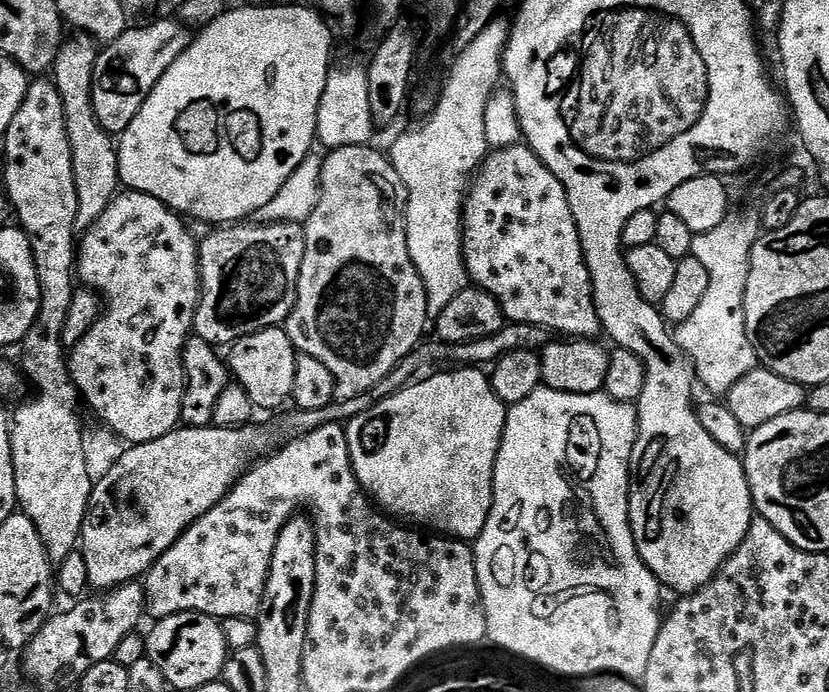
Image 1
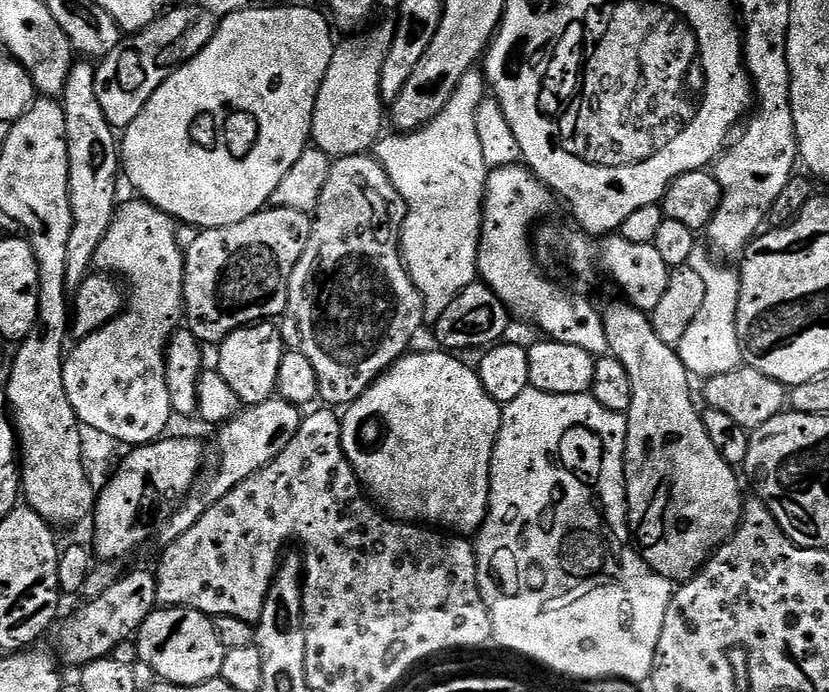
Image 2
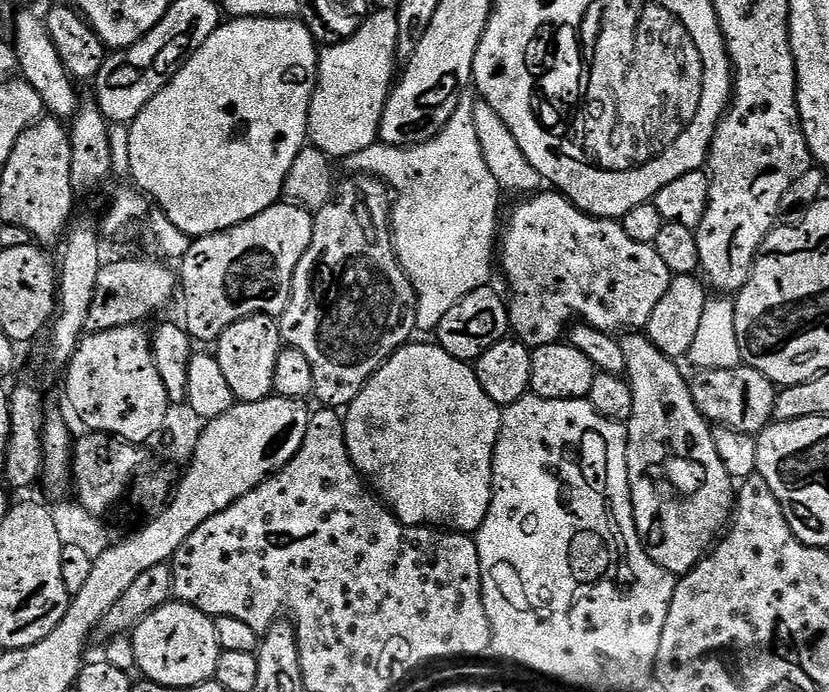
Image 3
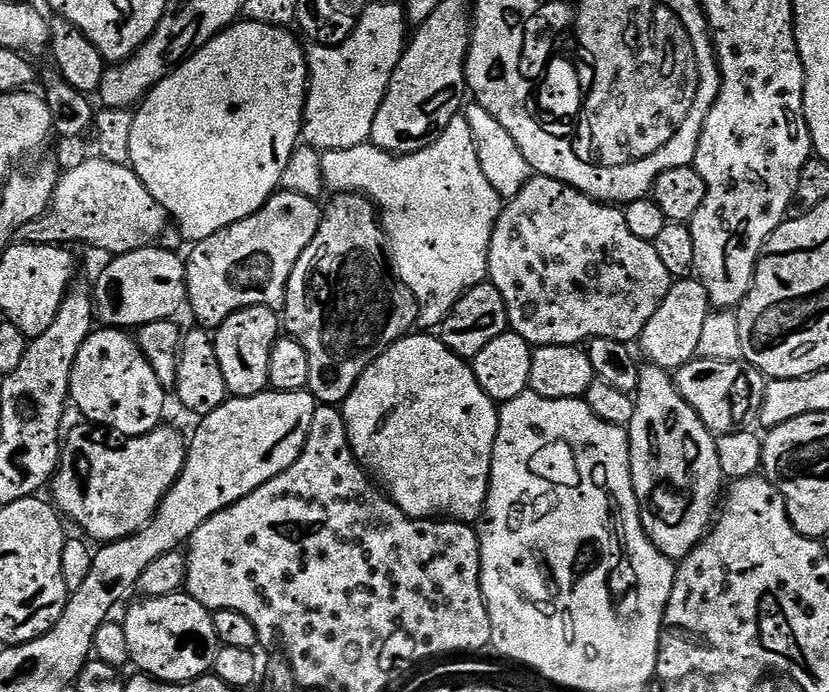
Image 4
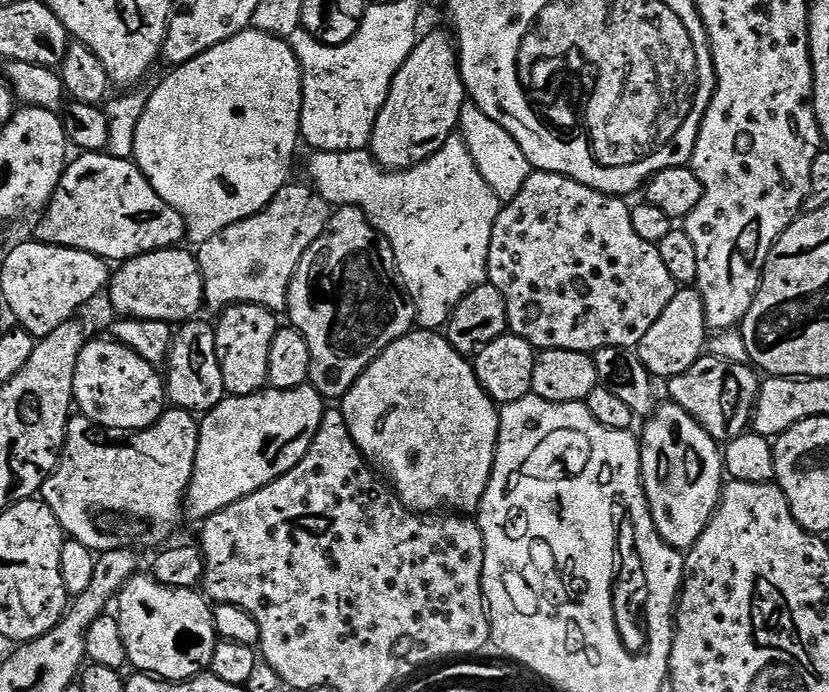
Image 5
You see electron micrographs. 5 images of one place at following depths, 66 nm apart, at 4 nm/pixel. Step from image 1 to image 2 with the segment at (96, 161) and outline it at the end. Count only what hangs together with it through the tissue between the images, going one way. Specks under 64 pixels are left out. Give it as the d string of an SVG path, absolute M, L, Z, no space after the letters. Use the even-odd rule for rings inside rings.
M88 60L75 61L60 95L66 120L69 198L73 216L66 253L66 282L72 290L79 288L84 277L93 271L96 251L112 224L118 206L116 178L119 178L122 166L120 144L115 129L98 104L95 81L95 65Z

